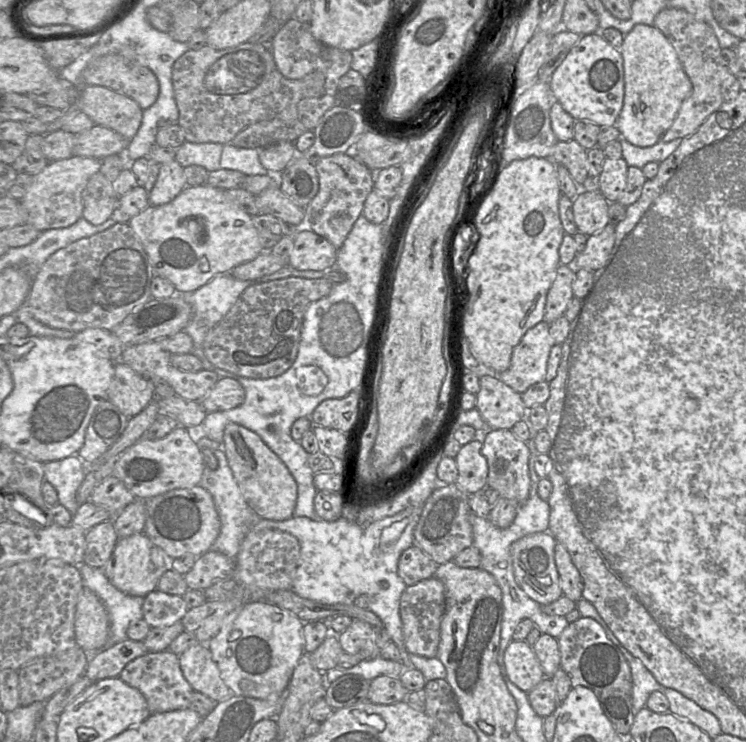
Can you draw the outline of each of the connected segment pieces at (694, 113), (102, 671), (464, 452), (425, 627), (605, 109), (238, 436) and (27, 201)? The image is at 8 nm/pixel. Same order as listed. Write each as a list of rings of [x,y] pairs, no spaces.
[[[679,8],[663,9],[656,15],[653,26],[661,31],[673,46],[692,84],[690,96],[682,102],[671,127],[661,137],[661,141],[670,142],[694,133],[707,117],[721,106],[724,102],[721,83],[728,69],[723,65],[722,49],[713,29],[687,11]]]
[[[128,638],[101,651],[87,664],[84,675],[92,681],[119,677],[123,668],[132,660],[148,653],[143,641]]]
[[[472,440],[463,445],[454,458],[458,477],[456,485],[468,495],[482,493],[487,486],[488,465],[482,454],[483,444],[479,440]]]
[[[435,576],[407,586],[400,598],[404,645],[408,653],[434,658],[440,641],[441,620],[445,613],[445,586]]]
[[[601,33],[581,36],[553,72],[548,84],[553,97],[576,121],[615,126],[624,100],[623,58],[619,49],[615,49]]]
[[[230,423],[224,430],[222,448],[245,501],[256,514],[273,521],[283,521],[294,516],[296,481],[280,458],[255,432]]]
[[[72,155],[66,159],[49,161],[48,165],[38,174],[32,176],[31,184],[20,200],[28,214],[26,224],[31,224],[40,232],[64,228],[74,224],[82,217],[83,213],[83,191],[89,179],[100,169],[102,159]]]

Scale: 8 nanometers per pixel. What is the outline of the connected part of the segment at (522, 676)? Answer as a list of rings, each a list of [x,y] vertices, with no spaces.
[[[512,640],[509,643],[504,652],[504,664],[510,681],[525,693],[545,678],[532,646],[525,640]]]

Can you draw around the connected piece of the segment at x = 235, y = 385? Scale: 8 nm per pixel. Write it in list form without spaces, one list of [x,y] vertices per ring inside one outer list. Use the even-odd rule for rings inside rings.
[[[220,378],[209,393],[197,402],[207,413],[212,413],[234,409],[245,401],[245,397],[245,389],[237,380]]]

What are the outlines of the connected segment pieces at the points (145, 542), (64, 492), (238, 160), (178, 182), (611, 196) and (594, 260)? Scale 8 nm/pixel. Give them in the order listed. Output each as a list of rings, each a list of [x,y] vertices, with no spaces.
[[[144,532],[137,533],[118,540],[103,571],[110,582],[122,592],[145,597],[157,589],[160,577],[166,572],[165,553]]]
[[[75,456],[43,463],[45,481],[53,485],[58,494],[58,501],[72,515],[76,513],[79,504],[76,492],[87,475],[88,461]]]
[[[225,144],[220,158],[220,168],[239,171],[245,175],[268,175],[270,172],[259,160],[259,150]]]
[[[176,160],[160,165],[157,181],[148,194],[150,205],[171,202],[187,186],[183,169]]]
[[[606,158],[599,178],[599,192],[609,202],[618,202],[627,182],[628,165],[623,158]]]
[[[607,224],[599,232],[588,236],[584,250],[574,260],[576,269],[595,271],[608,263],[615,242],[615,225]]]

